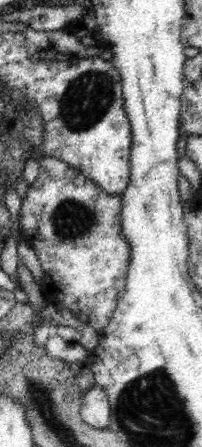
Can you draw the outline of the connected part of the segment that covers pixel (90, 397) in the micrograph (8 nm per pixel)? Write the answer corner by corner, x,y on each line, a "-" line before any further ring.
95,385
83,395
79,412
83,420
96,429
106,429
111,422
111,407
108,394

